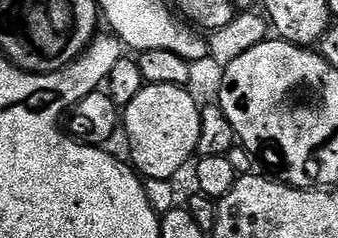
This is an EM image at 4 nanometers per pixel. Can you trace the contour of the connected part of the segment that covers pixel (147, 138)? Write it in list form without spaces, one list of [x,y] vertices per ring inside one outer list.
[[[146,84],[124,109],[124,131],[130,142],[129,162],[143,180],[173,180],[173,175],[195,158],[200,141],[202,107],[186,87]]]

